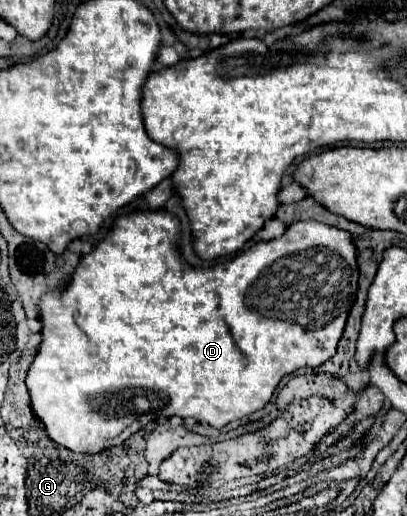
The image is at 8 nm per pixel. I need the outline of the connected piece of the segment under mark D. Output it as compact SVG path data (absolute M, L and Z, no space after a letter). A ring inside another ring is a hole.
M147 210L147 212L131 212L131 214L123 214L123 216L119 216L119 218L113 222L111 230L109 230L109 232L107 232L107 236L105 236L105 238L103 238L103 240L93 248L93 252L89 252L89 254L81 256L81 260L79 260L77 268L75 268L75 270L73 270L73 274L71 274L71 280L69 280L67 288L65 288L61 294L47 292L47 294L43 294L43 296L41 296L41 300L39 300L39 320L41 320L41 324L43 324L43 328L41 328L41 344L39 344L39 352L37 352L37 356L35 356L35 360L33 360L31 368L29 368L29 372L27 372L25 384L27 384L27 388L29 388L29 396L31 396L31 410L33 410L33 416L43 424L43 430L47 432L47 436L49 436L53 442L57 442L59 446L63 446L63 448L67 448L67 450L71 450L71 452L97 454L97 452L101 452L101 450L105 450L105 448L113 448L113 446L123 444L129 436L133 436L133 434L135 434L135 432L139 432L145 424L149 424L151 420L155 420L155 418L159 418L159 416L195 418L197 422L207 422L207 424L209 424L209 426L213 426L213 428L223 428L225 424L229 424L229 422L233 422L233 420L239 420L239 418L243 418L243 416L247 416L247 414L251 414L251 412L255 412L255 410L263 408L263 406L269 402L269 398L271 398L273 390L277 388L277 384L279 384L279 380L281 380L283 376L287 376L287 374L291 374L291 372L295 372L295 370L299 370L299 368L307 368L307 366L321 366L323 362L327 362L327 360L335 354L335 350L337 350L337 342L341 340L341 334L343 334L343 326L345 326L345 320L347 320L349 308L353 306L353 300L355 300L355 292L357 292L357 278L359 278L359 274L357 274L357 272L359 272L359 270L357 270L357 256L355 256L355 250L353 250L353 238L349 238L349 234L345 234L345 230L337 230L335 226L327 226L327 224L313 222L313 220L309 220L309 222L295 222L295 224L291 224L291 226L285 230L285 234L283 234L281 238L275 238L275 240L254 244L249 249L229 258L229 260L212 265L213 268L191 268L191 266L181 258L181 254L179 254L179 252L177 252L177 248L175 248L177 240L179 240L179 220L177 220L173 214L165 212L165 210ZM89 398L97 398L97 402L99 402L99 406L97 406L97 408L99 408L99 410L93 410L93 406L89 406Z

